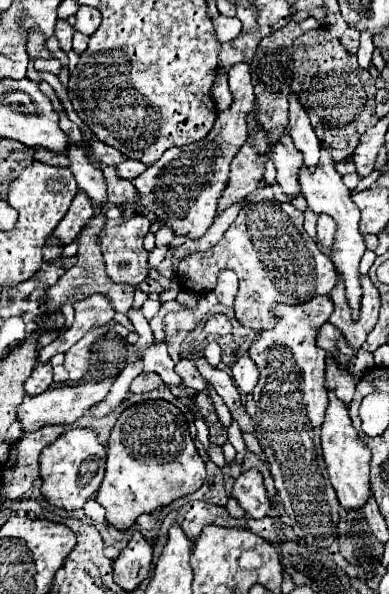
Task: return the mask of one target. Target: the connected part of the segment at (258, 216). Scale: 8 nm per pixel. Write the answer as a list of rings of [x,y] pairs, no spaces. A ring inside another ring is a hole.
[[[261,181],[259,189],[245,199],[235,223],[227,229],[227,237],[203,253],[185,255],[177,267],[179,283],[195,293],[211,291],[217,271],[233,269],[239,277],[235,317],[241,325],[255,331],[273,327],[273,303],[303,303],[313,299],[313,295],[329,295],[337,283],[331,259],[317,249],[317,243],[303,229],[303,213],[289,201],[281,203],[273,197],[261,197],[265,185]]]

